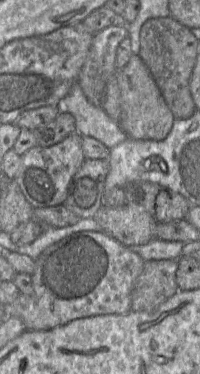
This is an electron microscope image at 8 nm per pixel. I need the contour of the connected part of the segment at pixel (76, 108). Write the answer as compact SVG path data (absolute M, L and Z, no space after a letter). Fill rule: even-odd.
M78 81L58 106L74 117L75 132L81 137L93 137L108 149L128 138L119 122L112 120L101 107L96 107L86 98Z

